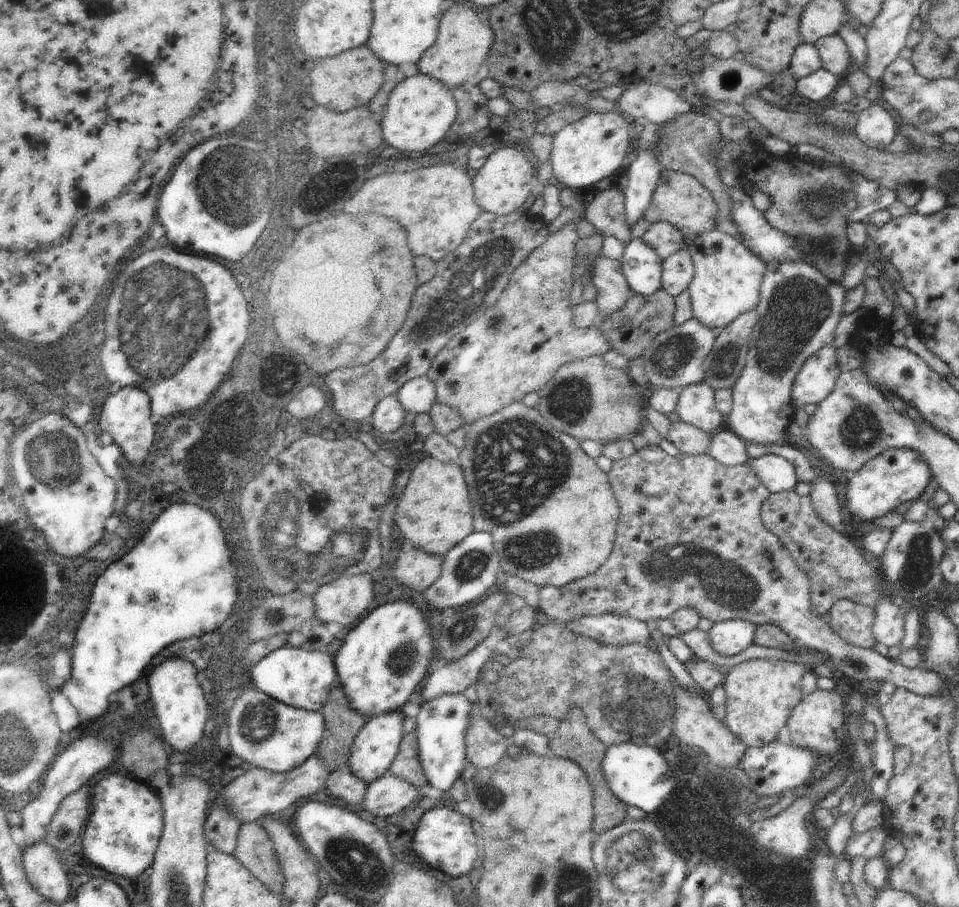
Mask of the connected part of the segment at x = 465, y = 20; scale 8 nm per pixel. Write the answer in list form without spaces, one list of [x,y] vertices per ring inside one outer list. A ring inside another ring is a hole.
[[[463,3],[452,5],[442,15],[434,44],[417,62],[419,72],[443,82],[448,88],[458,88],[463,82],[472,78],[480,70],[482,63],[487,61],[494,39],[493,30],[480,24],[475,11]]]

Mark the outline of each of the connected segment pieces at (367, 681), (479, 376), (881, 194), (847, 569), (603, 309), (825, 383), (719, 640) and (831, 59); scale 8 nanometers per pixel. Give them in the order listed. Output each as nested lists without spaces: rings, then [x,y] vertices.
[[[393,602],[373,610],[354,629],[352,629],[340,650],[334,655],[336,672],[340,686],[346,695],[349,706],[357,714],[372,718],[393,710],[404,708],[410,694],[426,678],[430,659],[435,654],[431,628],[422,616],[420,609],[410,602]]]
[[[574,219],[573,221],[567,222],[560,230],[551,234],[546,242],[543,242],[537,249],[534,249],[534,252],[532,252],[530,256],[527,256],[527,258],[524,259],[524,262],[521,262],[520,266],[512,272],[508,284],[504,287],[498,300],[476,318],[472,324],[465,326],[464,330],[461,330],[456,336],[453,336],[450,339],[450,342],[448,342],[448,344],[446,344],[446,346],[444,346],[444,348],[442,348],[442,350],[434,357],[426,376],[435,384],[436,389],[436,400],[429,410],[435,424],[436,432],[446,437],[452,430],[456,430],[462,425],[469,425],[475,420],[494,414],[497,410],[504,408],[510,403],[521,401],[522,397],[529,392],[538,392],[548,382],[548,379],[556,374],[556,371],[563,364],[586,357],[590,358],[594,355],[603,355],[606,351],[612,350],[606,335],[603,335],[597,329],[597,323],[583,329],[576,328],[572,324],[573,308],[570,306],[569,296],[575,281],[573,272],[575,269],[577,242],[580,239],[579,234],[577,233],[577,226],[580,221],[582,220]]]
[[[858,174],[851,175],[851,179],[855,182],[857,207],[846,217],[845,223],[848,226],[864,222],[877,211],[888,210],[897,199],[896,191],[890,190],[876,181],[858,176]]]
[[[794,489],[771,493],[761,506],[761,519],[763,525],[779,538],[781,545],[788,550],[799,569],[807,574],[811,584],[813,612],[822,618],[827,618],[832,605],[840,599],[848,599],[874,609],[879,601],[882,580],[884,579],[880,569],[867,563],[863,557],[863,552],[848,537],[842,533],[838,534],[830,525],[827,525],[816,514],[811,501],[810,495],[799,495]]]
[[[600,254],[591,266],[591,273],[591,281],[597,292],[595,301],[599,310],[598,323],[615,310],[620,310],[636,293],[628,286],[619,260]]]
[[[832,343],[811,354],[802,365],[793,382],[791,399],[794,406],[816,405],[832,392],[840,367]]]
[[[742,619],[714,623],[708,631],[710,644],[722,656],[736,656],[753,644],[757,624]]]
[[[838,33],[820,38],[814,46],[818,49],[823,68],[836,76],[853,66],[848,45]]]

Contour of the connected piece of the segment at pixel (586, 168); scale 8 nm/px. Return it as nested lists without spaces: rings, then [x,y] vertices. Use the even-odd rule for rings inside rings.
[[[618,110],[606,113],[588,113],[578,121],[564,125],[553,137],[550,161],[553,181],[559,187],[588,192],[600,180],[613,177],[621,170],[626,154],[632,148],[634,135],[631,120]]]

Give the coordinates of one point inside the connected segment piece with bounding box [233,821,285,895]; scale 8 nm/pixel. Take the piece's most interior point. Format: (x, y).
(254, 849)

